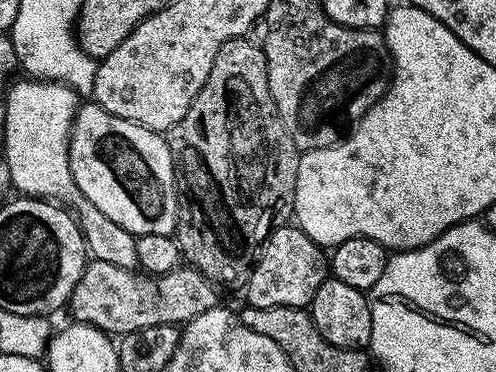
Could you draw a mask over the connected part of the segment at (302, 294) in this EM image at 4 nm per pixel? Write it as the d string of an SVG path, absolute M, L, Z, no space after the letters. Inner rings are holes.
M288 223L277 224L260 247L246 286L248 305L299 309L311 306L314 291L318 291L329 276L330 261L325 250L315 245L295 224L284 224Z

